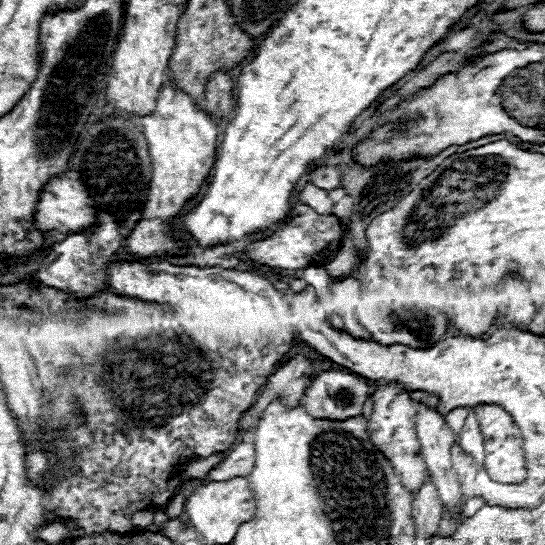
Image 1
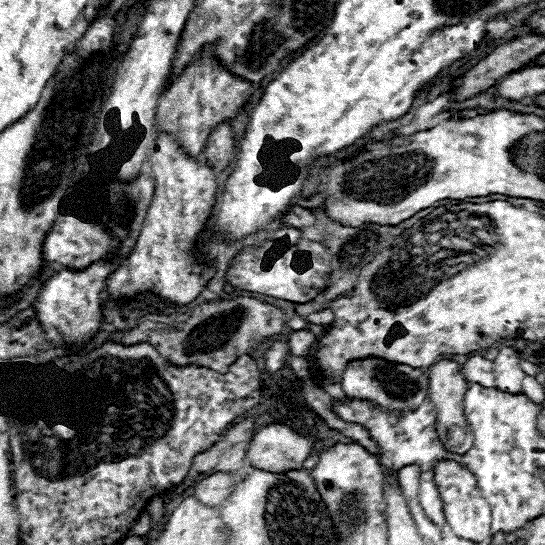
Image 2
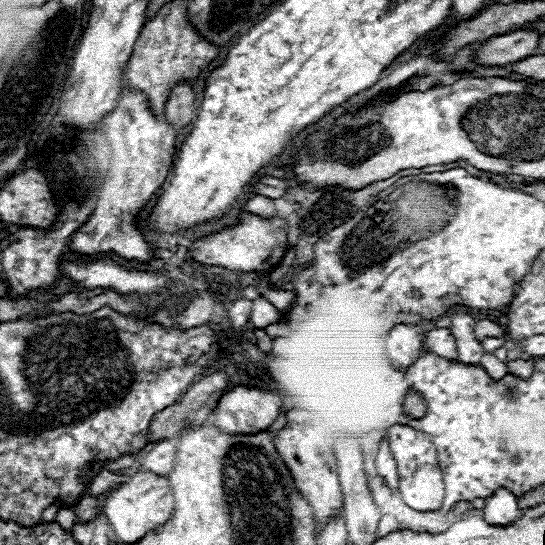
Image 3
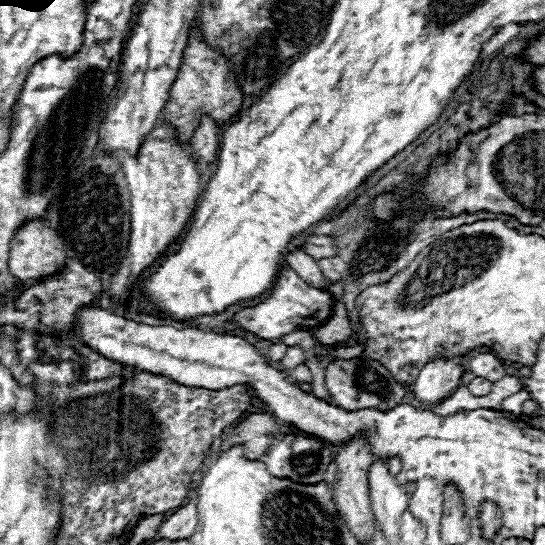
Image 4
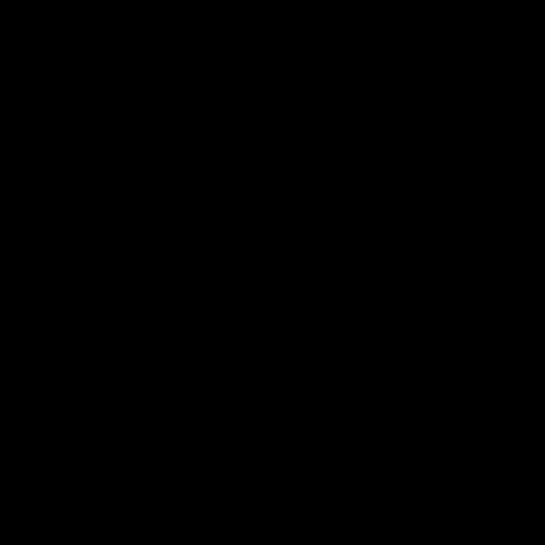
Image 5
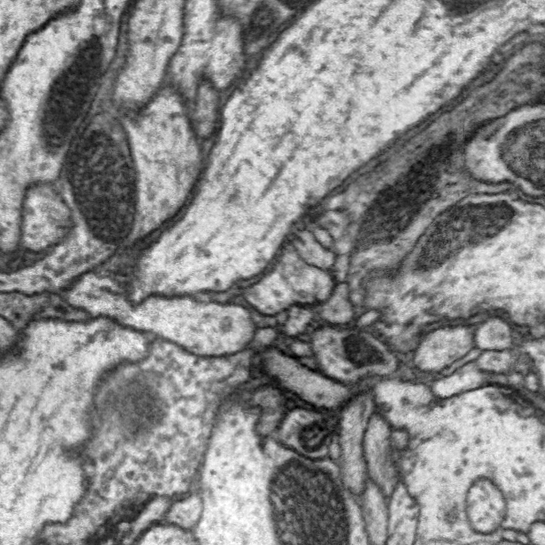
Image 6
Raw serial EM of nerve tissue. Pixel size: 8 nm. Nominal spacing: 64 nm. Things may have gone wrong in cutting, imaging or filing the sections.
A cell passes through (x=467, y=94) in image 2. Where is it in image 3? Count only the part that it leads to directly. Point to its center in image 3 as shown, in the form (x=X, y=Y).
(x=496, y=19)

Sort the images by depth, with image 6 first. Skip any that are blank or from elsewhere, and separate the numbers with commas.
6, 4, 1, 3, 2

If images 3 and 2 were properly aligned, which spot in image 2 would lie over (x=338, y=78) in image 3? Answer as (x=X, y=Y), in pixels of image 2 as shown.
(x=376, y=108)

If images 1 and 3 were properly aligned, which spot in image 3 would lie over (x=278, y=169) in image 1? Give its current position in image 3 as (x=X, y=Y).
(x=232, y=175)

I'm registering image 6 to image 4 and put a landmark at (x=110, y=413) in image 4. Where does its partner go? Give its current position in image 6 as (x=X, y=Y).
(x=116, y=379)

